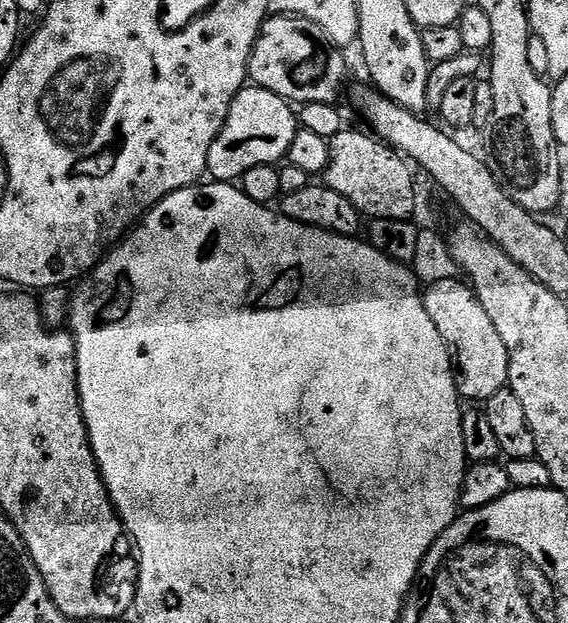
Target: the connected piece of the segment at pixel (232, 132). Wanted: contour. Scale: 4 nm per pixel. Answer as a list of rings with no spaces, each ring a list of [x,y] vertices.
[[[245,85],[234,97],[226,121],[210,145],[207,174],[217,183],[239,181],[254,165],[276,165],[287,156],[298,130],[293,104],[255,85]]]

